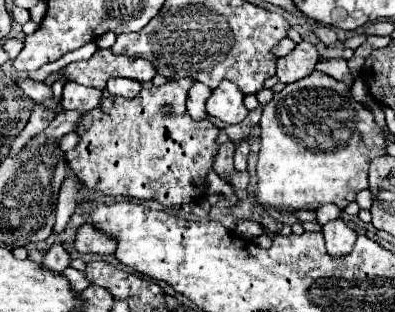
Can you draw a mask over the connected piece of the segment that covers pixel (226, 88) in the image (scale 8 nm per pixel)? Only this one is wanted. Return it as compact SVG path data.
M220 82L220 86L212 90L206 102L206 112L208 116L222 120L224 124L240 124L248 114L242 100L244 96L234 82Z

